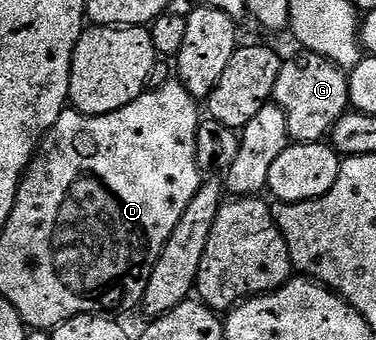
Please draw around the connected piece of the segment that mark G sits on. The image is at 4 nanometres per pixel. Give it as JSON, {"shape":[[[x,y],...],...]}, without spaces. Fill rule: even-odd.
{"shape":[[[300,52],[297,58],[283,63],[278,72],[275,105],[283,107],[290,124],[290,139],[298,142],[324,142],[343,114],[349,113],[348,74],[329,58]]]}

